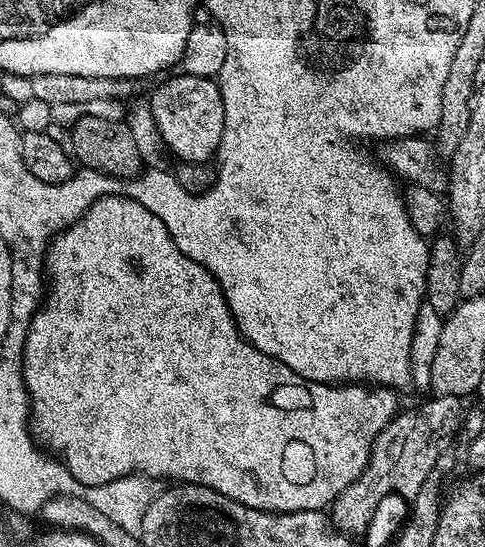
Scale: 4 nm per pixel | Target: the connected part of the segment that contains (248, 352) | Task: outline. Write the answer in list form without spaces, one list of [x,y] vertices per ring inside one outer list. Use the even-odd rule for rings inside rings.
[[[123,194],[99,198],[71,227],[52,237],[45,259],[45,278],[45,297],[31,317],[23,345],[23,379],[31,400],[29,425],[40,447],[50,451],[86,486],[109,484],[130,474],[142,474],[152,480],[171,478],[167,480],[175,484],[208,486],[249,508],[272,510],[275,514],[323,510],[365,472],[377,436],[400,413],[400,395],[386,386],[368,388],[363,384],[314,382],[252,346],[237,328],[218,280],[197,264],[197,260],[189,260],[189,256],[181,252],[174,236],[149,208],[141,208],[141,204]]]

